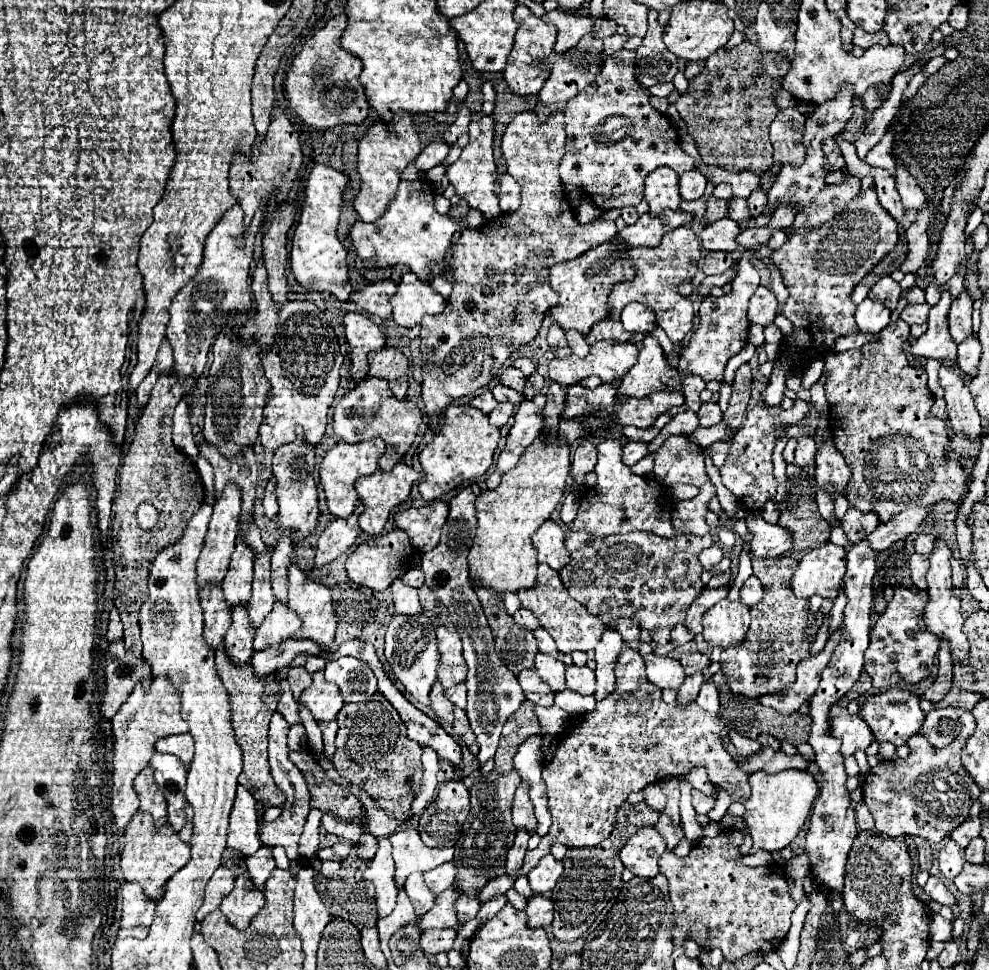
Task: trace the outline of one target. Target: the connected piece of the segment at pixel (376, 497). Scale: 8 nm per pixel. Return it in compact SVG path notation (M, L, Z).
M396 464L390 472L376 470L376 472L370 474L370 476L358 478L356 490L358 490L358 494L360 494L362 504L366 506L364 514L360 516L360 528L362 528L366 534L370 534L370 536L380 534L380 532L384 530L386 522L388 522L390 512L392 512L396 506L400 506L402 502L408 500L412 486L414 486L416 482L420 482L420 480L422 480L422 476L420 476L412 466L406 466L406 464Z

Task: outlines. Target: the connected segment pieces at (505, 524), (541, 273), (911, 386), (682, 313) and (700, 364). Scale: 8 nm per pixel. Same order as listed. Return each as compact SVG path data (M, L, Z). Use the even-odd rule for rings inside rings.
M538 436L520 456L518 464L508 470L502 476L502 482L496 490L484 490L478 498L476 498L476 536L474 536L474 544L470 548L468 554L468 564L470 564L470 578L474 588L476 586L484 586L488 590L494 590L498 594L504 592L518 592L518 590L526 590L532 588L536 584L536 548L532 546L532 534L534 530L538 530L554 512L554 508L558 506L560 498L564 496L566 484L568 484L568 472L570 472L570 444L564 440L554 438L552 442L542 440L542 436Z
M520 112L512 120L512 124L506 128L504 138L502 138L502 154L506 158L506 168L508 174L520 184L522 188L522 206L518 212L498 216L490 220L488 224L480 228L466 228L462 230L456 246L452 248L452 260L446 266L438 266L436 262L430 266L432 278L442 276L444 270L450 270L454 276L454 286L484 286L484 290L492 290L492 294L504 294L512 306L516 306L516 318L524 322L524 326L542 326L544 314L558 306L558 294L550 288L548 274L550 268L558 262L578 258L586 250L604 244L616 236L616 224L608 220L592 220L590 224L578 224L574 210L564 194L560 176L558 176L558 164L564 156L564 142L566 142L566 132L564 132L564 114L558 112L550 116L546 122L540 122L536 112Z
M896 320L880 332L880 342L858 350L832 352L824 360L830 430L836 438L836 448L852 470L846 498L850 506L878 514L880 522L888 522L912 504L926 506L930 496L960 504L960 486L966 484L960 464L944 456L948 432L944 420L934 418L930 412L934 396L926 386L926 372L912 368L904 354L908 336L910 326L904 320ZM912 472L926 472L924 476L932 478L930 490L926 486L928 480L924 484L912 482L912 476L918 476Z
M680 226L664 234L662 244L656 248L632 248L630 258L636 266L636 278L632 282L622 282L612 288L610 320L620 320L620 312L628 302L646 302L654 310L656 322L668 334L668 338L672 342L682 342L694 326L694 308L690 298L678 294L678 286L682 284L684 278L696 274L698 260L702 258L702 250L696 234L688 226Z
M744 258L738 262L738 276L732 282L732 292L720 298L714 296L706 296L700 304L698 316L698 330L690 336L688 344L684 346L680 358L678 358L678 370L684 374L694 374L700 376L704 382L710 380L718 380L722 382L724 378L724 366L726 362L738 354L746 342L748 342L748 328L750 322L746 318L746 310L748 310L748 300L750 296L756 292L756 288L760 286L760 274L758 270Z

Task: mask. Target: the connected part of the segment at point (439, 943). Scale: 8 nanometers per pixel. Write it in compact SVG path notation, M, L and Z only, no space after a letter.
M444 928L444 930L424 930L422 936L420 936L420 948L422 948L424 954L450 952L454 940L456 940L456 930L454 930L454 928Z

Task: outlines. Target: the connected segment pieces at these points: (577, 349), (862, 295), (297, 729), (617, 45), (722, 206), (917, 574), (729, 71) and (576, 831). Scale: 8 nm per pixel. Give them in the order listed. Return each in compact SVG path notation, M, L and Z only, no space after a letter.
M570 330L570 332L566 332L566 340L568 340L568 344L570 344L570 348L572 348L572 352L576 354L576 356L580 356L580 358L584 358L586 354L588 354L588 342L584 340L584 336L580 334L580 332L576 332L576 330Z
M876 276L876 278L874 278L874 282L860 282L852 292L852 301L856 305L860 304L860 302L867 297L869 290L875 285L879 278L880 276Z
M296 724L290 728L288 732L288 746L290 750L302 750L302 744L306 742L306 732L304 732L304 726L302 724Z
M612 34L608 38L604 38L604 48L606 48L606 56L612 56L616 54L618 50L624 48L624 42L628 40L626 34Z
M708 198L708 204L706 204L706 214L704 218L700 220L702 226L708 226L720 218L726 218L728 210L726 210L726 200L718 200L718 198Z
M912 554L910 560L910 574L912 574L912 582L916 584L918 590L926 590L926 572L928 572L928 556L924 554Z
M742 42L734 48L720 48L706 60L706 68L690 80L688 90L680 94L676 100L676 108L680 118L688 124L688 134L694 138L702 160L710 166L724 168L728 172L742 172L750 170L756 176L762 176L772 166L772 144L768 142L768 126L772 118L780 112L774 102L774 94L782 90L780 80L788 74L790 60L784 54L764 54L758 46L750 42Z
M628 644L616 660L616 692L596 704L596 710L578 718L574 728L558 742L554 760L544 764L542 778L548 790L552 826L536 850L526 852L524 864L516 876L502 874L480 892L482 904L492 896L506 894L518 876L528 874L540 858L550 852L554 840L564 846L596 846L616 826L616 810L630 792L660 782L668 776L688 774L692 768L706 768L708 778L720 790L728 792L732 802L746 802L750 794L748 774L738 768L720 742L724 728L720 716L700 710L696 702L688 706L668 706L658 686L652 686L644 674L642 656Z

